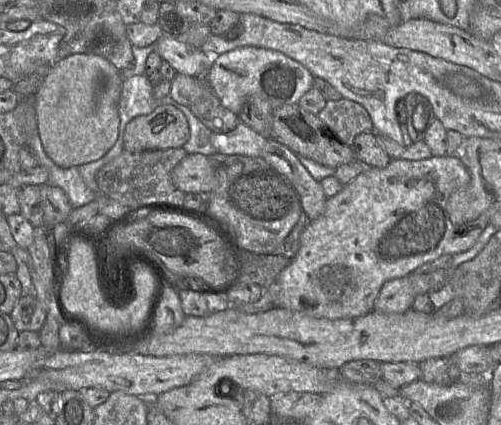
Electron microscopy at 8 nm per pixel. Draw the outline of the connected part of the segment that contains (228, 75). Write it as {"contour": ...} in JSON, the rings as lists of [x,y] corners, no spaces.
{"contour":[[[242,46],[228,52],[214,55],[213,64],[206,77],[222,104],[239,114],[247,97],[258,95],[275,107],[298,103],[300,98],[313,87],[314,75],[300,62],[280,51]]]}

